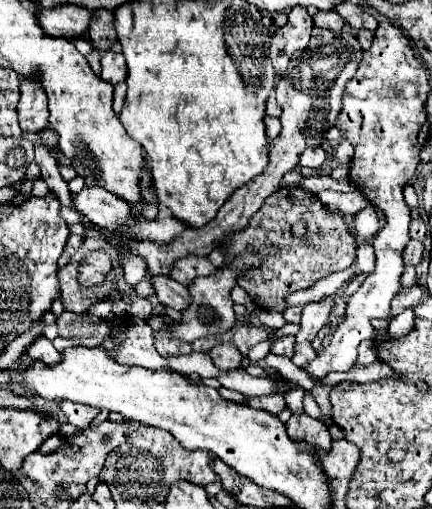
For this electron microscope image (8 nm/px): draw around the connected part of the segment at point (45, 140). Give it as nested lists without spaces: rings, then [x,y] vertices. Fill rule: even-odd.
[[[48,128],[48,130],[40,130],[40,132],[36,132],[38,136],[40,136],[40,140],[42,140],[42,144],[48,148],[48,152],[52,154],[52,148],[56,148],[58,146],[58,136],[54,134],[54,130],[52,128]]]

